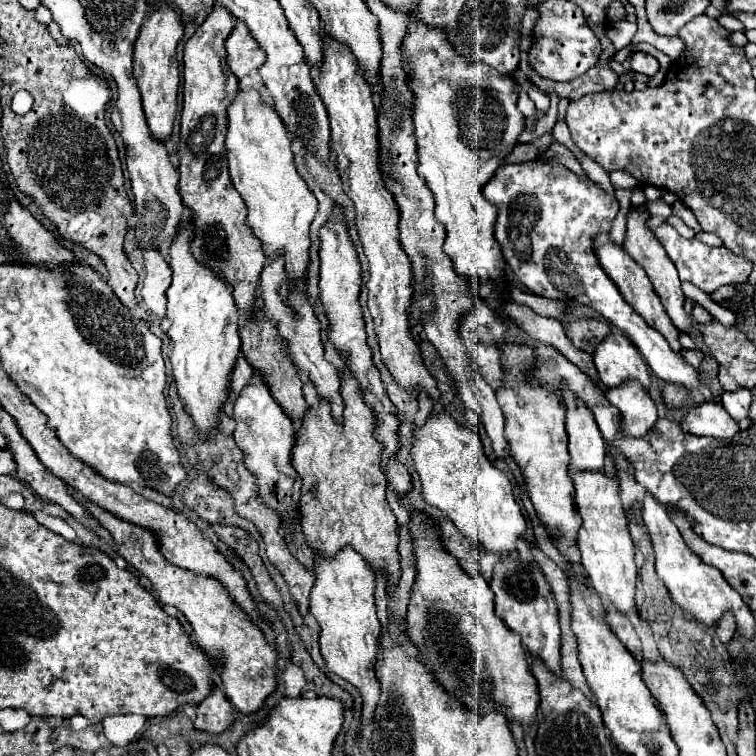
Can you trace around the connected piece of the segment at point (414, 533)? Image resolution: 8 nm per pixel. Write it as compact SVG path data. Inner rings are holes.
M413 513L409 529L411 537L415 539L413 545L417 557L417 581L413 585L411 603L407 607L407 635L411 637L413 645L419 647L421 659L433 671L435 679L469 709L471 707L479 711L505 709L507 719L515 719L521 725L537 723L539 693L537 681L527 665L527 651L523 651L519 635L515 635L515 631L507 631L503 619L495 615L489 583L483 577L475 579L461 571L457 561L441 547L441 541L437 539L437 529L429 517Z

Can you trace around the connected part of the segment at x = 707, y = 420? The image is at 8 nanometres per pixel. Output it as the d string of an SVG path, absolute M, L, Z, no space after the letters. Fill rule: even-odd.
M705 401L685 409L681 425L685 425L691 435L707 435L717 439L731 439L739 431L739 423L731 419L725 407L717 401Z

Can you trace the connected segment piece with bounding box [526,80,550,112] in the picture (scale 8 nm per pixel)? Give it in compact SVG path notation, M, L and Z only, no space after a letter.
M527 80L528 95L530 99L535 103L535 107L543 112L547 112L550 107L549 97L539 91L530 81Z

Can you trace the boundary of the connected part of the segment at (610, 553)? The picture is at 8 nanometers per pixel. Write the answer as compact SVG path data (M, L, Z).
M581 471L573 473L575 505L583 519L577 533L577 547L581 551L581 565L589 577L591 587L615 605L619 611L629 613L635 607L635 579L637 567L633 561L635 545L629 535L629 519L621 503L619 483L605 471Z

